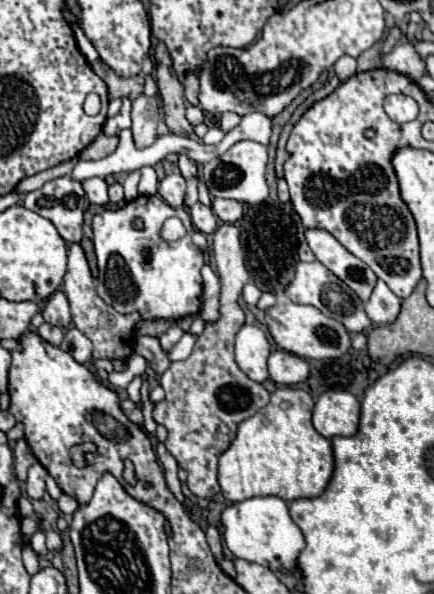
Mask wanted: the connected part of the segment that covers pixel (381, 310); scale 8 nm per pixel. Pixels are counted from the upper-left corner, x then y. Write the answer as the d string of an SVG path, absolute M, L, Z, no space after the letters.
M378 279L366 303L366 313L376 325L388 325L400 313L400 297L396 297L388 285Z

